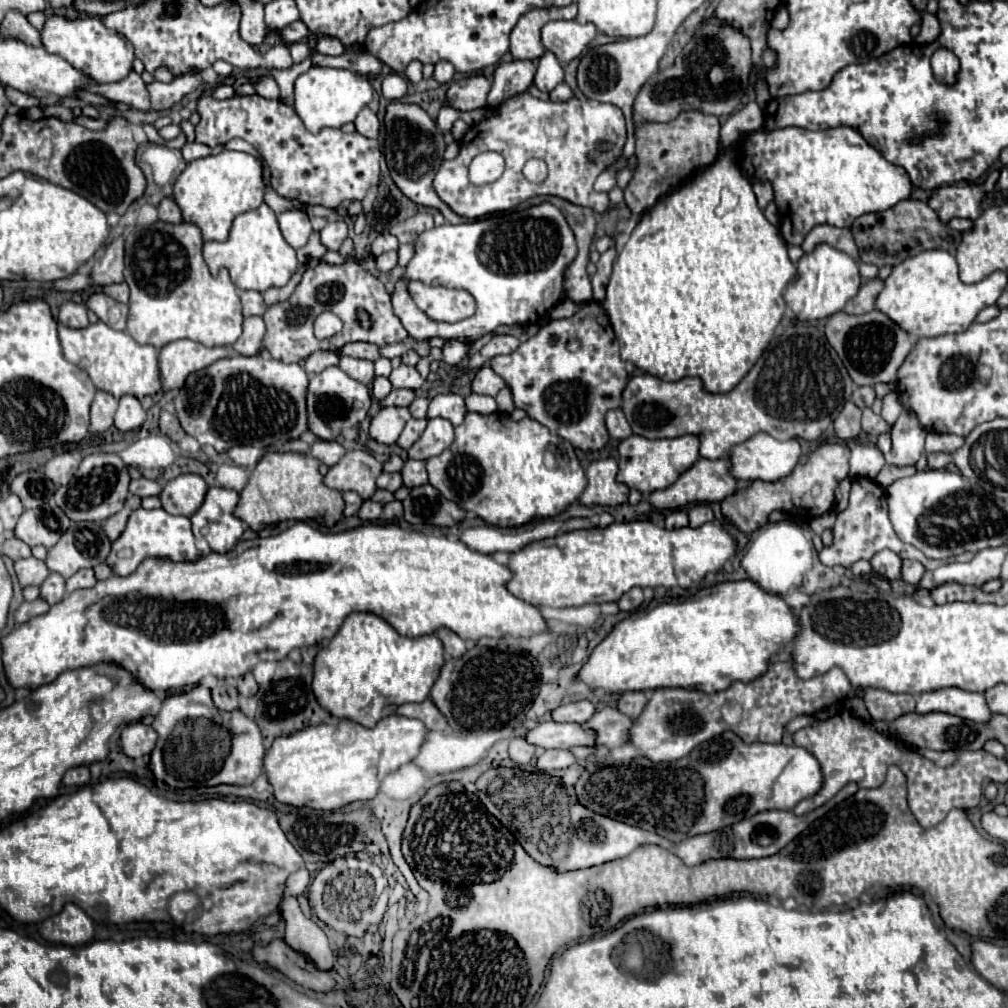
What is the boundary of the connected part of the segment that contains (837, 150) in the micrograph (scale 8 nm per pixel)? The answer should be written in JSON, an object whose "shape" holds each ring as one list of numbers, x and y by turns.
{"shape":[[787,128,773,132,751,132,741,140,743,156,753,168,753,176,759,180,769,180,775,192,775,204,781,216,781,236,789,246,799,246,807,232,817,224,831,224,837,228,849,228,859,216,867,212,881,212,893,208,897,202,905,200,911,192,911,182,901,166,889,164,855,128,831,128,811,132,805,128]]}

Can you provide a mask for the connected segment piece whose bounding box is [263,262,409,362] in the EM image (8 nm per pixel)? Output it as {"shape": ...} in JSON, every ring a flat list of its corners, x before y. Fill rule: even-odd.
{"shape":[[345,262,341,266,317,264,313,268,307,268,303,280,299,282,291,298,269,306,267,312,263,314,263,320,267,324,265,350,275,360,281,362,301,362,307,356,311,356,315,350,329,350,339,354,345,344,359,342,359,340,377,346,387,346,387,344,399,344,405,338,409,338,409,332,399,324,399,318,393,314,391,296,385,290,383,282,375,278,371,272,363,270,357,262],[361,308,371,318,369,328,363,328,357,318,357,310],[325,310,331,310,343,320,343,330,329,340,317,340,313,336,313,322]]}

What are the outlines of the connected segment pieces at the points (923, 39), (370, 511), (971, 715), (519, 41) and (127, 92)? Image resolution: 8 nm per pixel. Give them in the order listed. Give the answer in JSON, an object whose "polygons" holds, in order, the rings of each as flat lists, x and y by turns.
{"polygons":[[[923,12,923,18,921,18,921,32,919,36,915,38,919,44,931,44,939,38,939,20,935,14,929,14,929,12]],[[367,500,367,502,363,502,363,506,361,506,361,510,359,510,357,516,359,516,363,522,375,522,375,520,381,518,381,510,383,510,383,504]],[[941,688,933,692,923,692,917,696,915,710,919,714,945,712,945,714,953,714,973,722,989,722,991,718,991,710,983,694,965,692,961,688]],[[569,4,563,8,555,8,555,6,553,8,537,8,537,10,525,12,509,36,511,56,517,60,539,58,545,52,541,38,539,38,541,26,551,20,573,20,575,14,577,14,577,4]],[[131,72,127,78,123,78,119,82,113,82,113,84,89,82,89,86,85,90,93,92,93,94,99,94,99,96,103,96,107,100,113,100,113,102,129,104,135,110,149,110,151,108,147,84,143,82,143,78,137,72]]]}

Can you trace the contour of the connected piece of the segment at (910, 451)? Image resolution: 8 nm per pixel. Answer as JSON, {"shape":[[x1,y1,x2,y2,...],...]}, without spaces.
{"shape":[[903,410,901,416,897,418,897,422,891,428,893,446,891,446,889,454,885,454,887,464,913,466,923,452,925,434,927,432,919,424,917,416,911,410]]}

